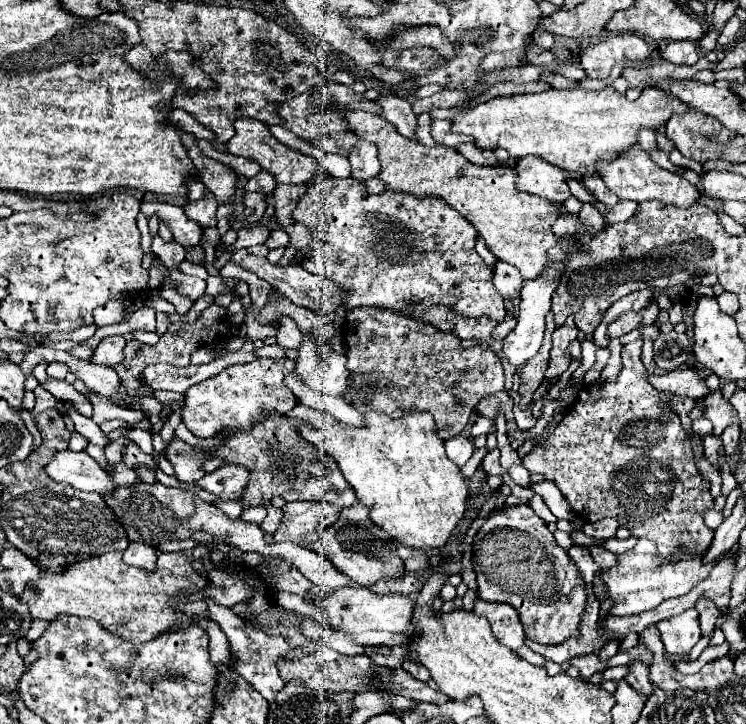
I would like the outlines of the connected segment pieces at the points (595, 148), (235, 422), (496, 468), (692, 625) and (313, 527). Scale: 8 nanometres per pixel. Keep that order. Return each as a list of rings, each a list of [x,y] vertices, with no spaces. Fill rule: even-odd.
[[[604,87],[600,91],[548,89],[544,93],[490,99],[460,113],[454,119],[452,131],[472,135],[474,143],[482,149],[502,147],[510,157],[518,159],[538,155],[564,171],[596,175],[598,161],[612,161],[638,143],[638,129],[654,131],[668,123],[674,113],[682,113],[686,109],[688,107],[674,99],[670,91],[654,87],[644,87],[640,97],[634,101],[628,101],[626,95],[614,87]]]
[[[256,359],[248,365],[232,365],[222,373],[192,385],[186,391],[186,401],[182,409],[184,425],[196,437],[214,437],[226,429],[248,431],[254,423],[262,421],[262,413],[284,415],[296,405],[294,393],[284,385],[284,377],[294,371],[294,361],[282,359]]]
[[[498,449],[490,451],[490,453],[484,457],[482,467],[484,467],[484,471],[486,471],[488,475],[504,475],[504,473],[506,473],[506,471],[502,469],[502,465],[500,465],[500,451],[498,451]]]
[[[688,609],[682,615],[664,619],[660,623],[656,623],[656,627],[660,631],[660,639],[664,643],[666,653],[674,653],[674,655],[684,657],[700,641],[698,613],[694,609]]]
[[[298,501],[286,503],[282,507],[282,523],[274,531],[274,541],[286,541],[286,537],[312,539],[312,531],[328,529],[334,521],[338,521],[338,511],[330,503],[314,503],[314,501]]]

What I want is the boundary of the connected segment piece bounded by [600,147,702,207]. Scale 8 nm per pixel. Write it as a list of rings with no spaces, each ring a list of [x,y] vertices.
[[[634,147],[634,151],[630,151],[630,155],[622,155],[622,159],[618,159],[618,163],[610,163],[610,167],[604,167],[600,171],[604,183],[620,197],[620,199],[630,199],[636,203],[642,201],[660,201],[660,203],[670,203],[676,207],[692,207],[694,203],[700,201],[700,191],[690,185],[684,177],[664,171],[660,169],[646,151],[642,151],[642,147]]]

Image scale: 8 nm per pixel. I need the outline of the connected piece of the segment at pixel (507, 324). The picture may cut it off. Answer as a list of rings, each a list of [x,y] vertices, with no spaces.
[[[508,315],[500,325],[496,325],[496,329],[494,329],[494,337],[496,337],[496,341],[502,341],[502,339],[506,339],[506,335],[512,331],[516,327],[516,319],[514,319],[514,315]]]

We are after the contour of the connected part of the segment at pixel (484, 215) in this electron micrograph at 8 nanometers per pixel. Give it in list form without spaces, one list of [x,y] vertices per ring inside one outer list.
[[[348,111],[346,119],[360,139],[376,143],[378,157],[382,163],[380,179],[388,185],[388,189],[406,191],[412,195],[442,197],[450,207],[454,207],[476,227],[478,235],[484,237],[494,257],[498,261],[514,265],[524,279],[536,279],[546,271],[550,263],[548,249],[554,245],[560,245],[566,255],[586,251],[586,247],[578,243],[576,237],[560,239],[554,235],[552,225],[562,213],[566,213],[566,209],[560,203],[550,203],[542,197],[518,191],[516,169],[504,165],[474,165],[464,159],[454,147],[424,147],[414,139],[398,135],[392,123],[386,123],[386,119],[372,113]]]

